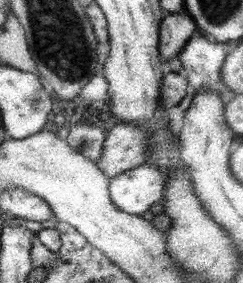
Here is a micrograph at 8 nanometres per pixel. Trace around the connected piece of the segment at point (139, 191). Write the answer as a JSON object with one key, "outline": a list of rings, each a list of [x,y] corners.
{"outline":[[[144,163],[110,178],[110,198],[121,211],[140,216],[162,199],[167,178],[156,165]]]}

